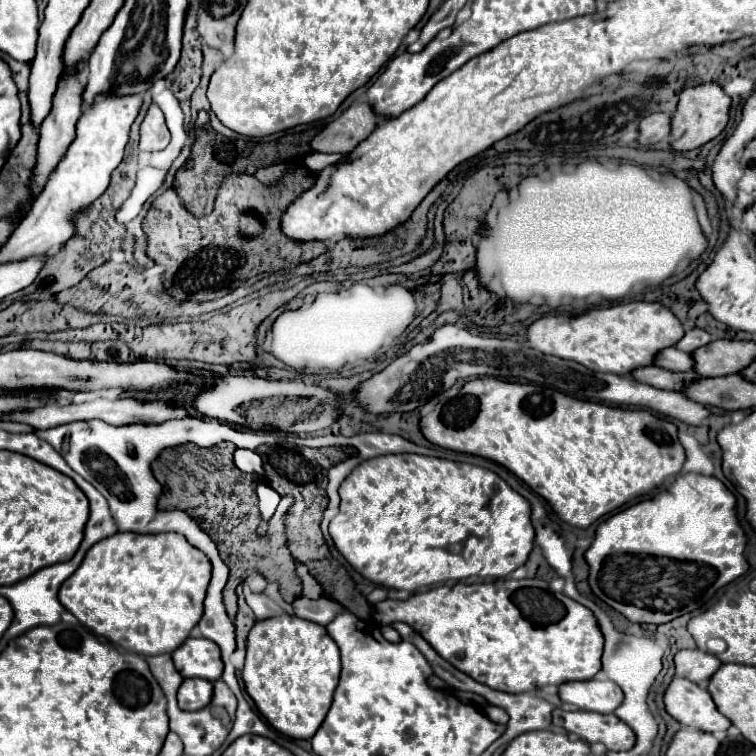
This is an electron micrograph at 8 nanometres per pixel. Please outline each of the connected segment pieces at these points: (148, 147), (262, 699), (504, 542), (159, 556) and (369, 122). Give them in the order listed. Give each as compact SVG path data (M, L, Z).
M153 103L141 123L139 151L161 151L169 143L169 129L165 125L163 111Z
M279 615L255 623L249 631L243 667L245 691L255 701L259 713L289 737L311 739L315 735L331 707L339 671L339 647L323 625L293 615Z
M401 453L401 455L385 455L385 457L375 457L369 461L359 463L359 467L355 467L355 471L351 471L351 475L343 481L343 485L339 487L339 495L341 495L341 507L339 507L339 515L331 521L329 525L329 535L335 543L335 547L339 549L339 553L351 563L351 567L361 573L365 579L383 585L387 589L405 589L409 593L421 589L421 587L429 587L429 585L438 585L447 581L461 581L477 575L482 579L504 578L513 573L517 567L525 565L529 559L529 553L533 549L533 539L535 539L535 531L531 527L531 505L527 503L525 497L521 497L517 491L513 491L497 473L485 469L485 467L477 467L477 465L469 465L469 463L459 463L459 461L449 461L449 459L439 459L439 457L425 457L425 455L411 455L411 453Z
M115 533L101 539L87 551L81 567L61 585L59 601L83 625L107 641L142 656L161 655L173 653L177 647L181 647L191 629L199 623L209 579L211 563L207 555L187 543L187 539L179 533Z
M353 103L317 133L309 147L313 153L349 153L377 127L377 123L379 119L375 119L367 103Z

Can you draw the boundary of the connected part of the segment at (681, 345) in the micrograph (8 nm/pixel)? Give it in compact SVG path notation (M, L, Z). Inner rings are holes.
M689 329L685 333L685 337L679 339L679 343L675 343L675 349L681 349L681 351L689 353L689 351L693 351L693 349L697 349L697 347L709 343L709 341L711 341L711 335L707 331L703 331L703 329Z

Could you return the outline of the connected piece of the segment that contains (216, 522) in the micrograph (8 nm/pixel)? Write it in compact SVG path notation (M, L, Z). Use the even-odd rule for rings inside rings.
M187 443L163 449L151 465L155 479L163 483L163 493L157 503L159 509L187 511L197 521L197 525L217 543L221 559L229 567L229 581L223 589L223 597L227 613L231 617L237 613L235 587L253 571L261 573L267 581L277 581L287 603L302 596L301 579L295 573L295 561L285 547L285 514L291 507L293 498L281 497L275 513L267 523L267 535L259 537L257 527L263 519L257 509L255 489L259 487L261 479L257 475L241 473L233 463L233 451L233 443L219 443L209 449Z

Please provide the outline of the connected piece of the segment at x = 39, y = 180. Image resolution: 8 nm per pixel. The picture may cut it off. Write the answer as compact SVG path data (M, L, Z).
M87 59L79 61L75 73L63 73L59 77L59 87L55 91L55 99L53 99L53 107L51 107L51 115L47 115L47 119L41 123L41 139L39 139L39 159L35 165L35 175L33 175L33 195L43 191L43 185L47 181L47 175L53 171L53 167L59 163L59 159L65 155L67 145L73 141L75 137L75 123L81 117L83 111L83 81L81 81L81 73L87 69Z

